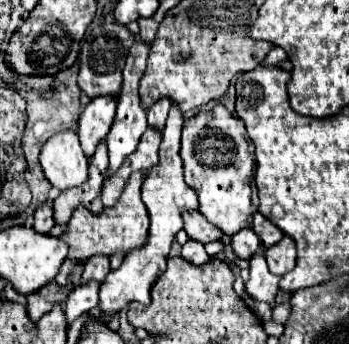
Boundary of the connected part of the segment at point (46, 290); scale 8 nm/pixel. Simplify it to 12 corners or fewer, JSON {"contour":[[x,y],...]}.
{"contour":[[51,281],[27,295],[27,313],[39,321],[51,311],[55,301],[67,297],[65,287]]}

